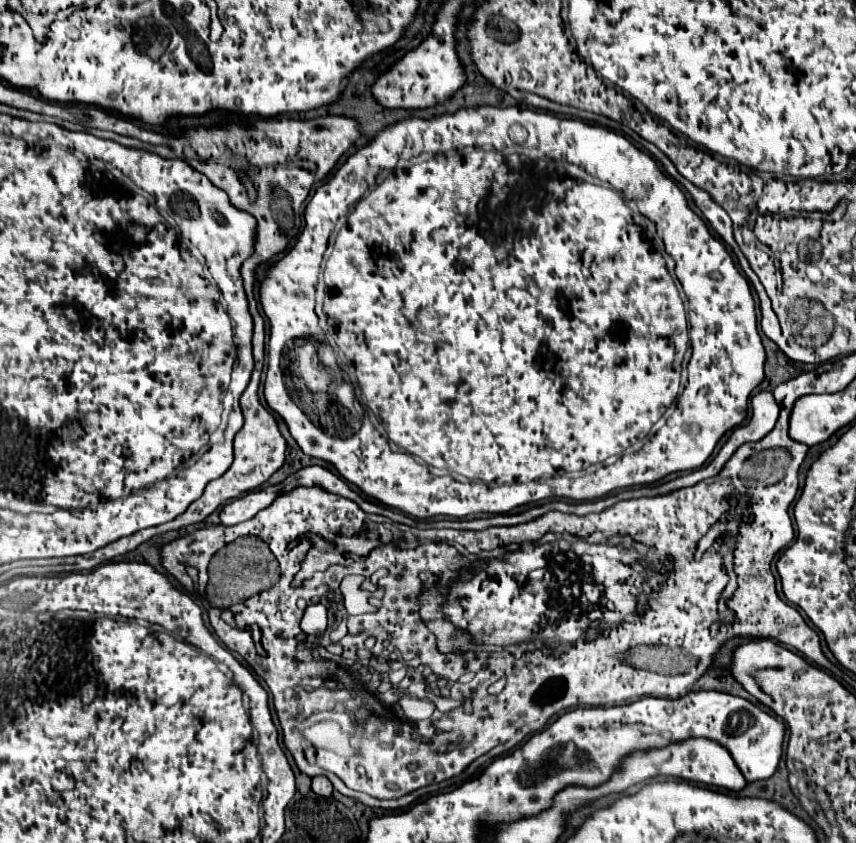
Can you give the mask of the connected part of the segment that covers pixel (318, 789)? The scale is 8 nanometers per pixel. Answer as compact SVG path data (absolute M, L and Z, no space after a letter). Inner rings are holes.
M315 776L313 778L313 782L311 782L311 790L315 792L315 794L319 794L319 796L331 796L331 792L333 792L333 786L331 786L331 782L329 782L329 778L325 778L325 776Z

